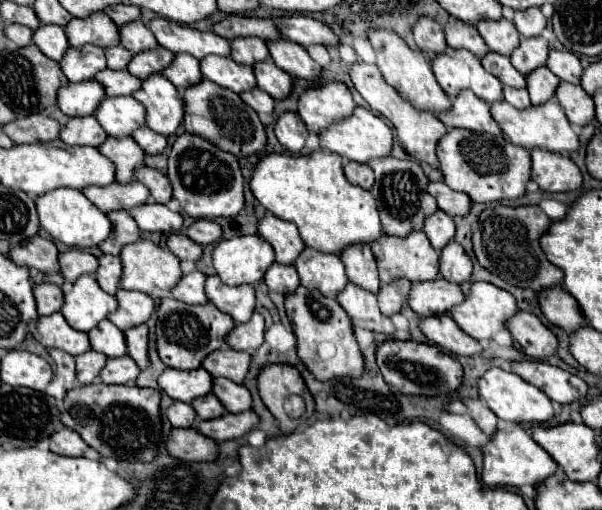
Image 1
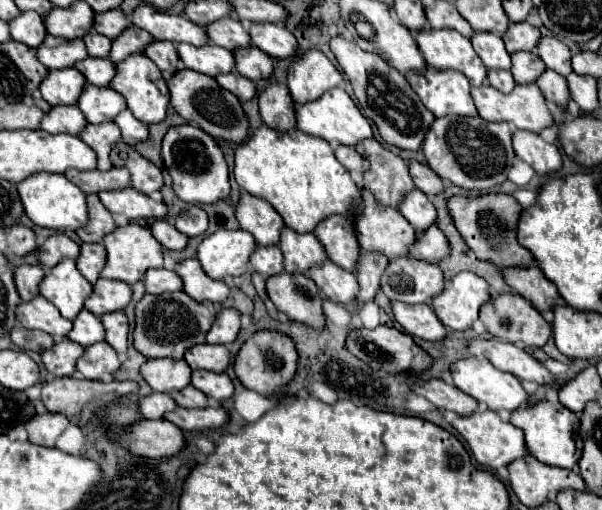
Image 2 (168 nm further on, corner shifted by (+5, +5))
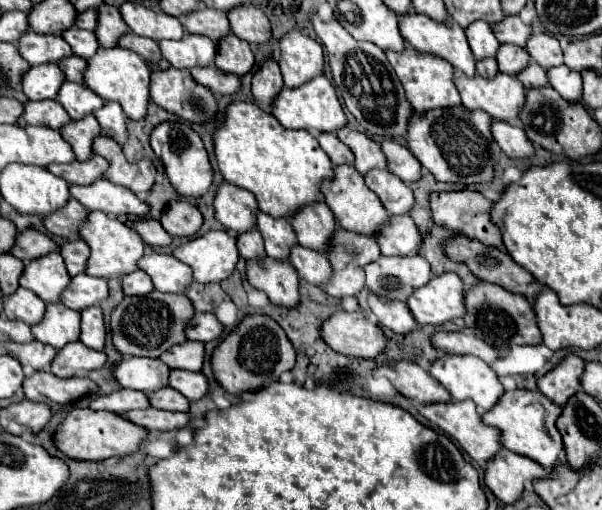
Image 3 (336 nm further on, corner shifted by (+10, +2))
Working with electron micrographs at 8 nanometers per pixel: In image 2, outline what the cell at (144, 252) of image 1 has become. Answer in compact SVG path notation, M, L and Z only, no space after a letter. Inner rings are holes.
M139 224L119 226L115 232L111 232L103 238L103 244L107 248L107 264L101 272L103 278L123 280L127 284L135 284L135 282L143 280L143 276L149 268L163 266L163 246L155 240L155 236L151 234L149 228L143 228Z

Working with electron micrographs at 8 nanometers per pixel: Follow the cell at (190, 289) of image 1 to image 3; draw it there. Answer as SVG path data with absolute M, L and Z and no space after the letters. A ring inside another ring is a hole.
M140 269L122 277L124 295L146 295L152 289L154 289L152 279L148 279L148 275L144 271L140 271Z

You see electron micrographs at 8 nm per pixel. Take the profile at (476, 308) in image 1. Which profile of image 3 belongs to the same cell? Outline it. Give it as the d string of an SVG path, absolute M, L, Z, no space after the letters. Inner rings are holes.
M456 273L432 277L424 287L418 287L406 301L412 317L420 325L442 325L464 315L464 289Z

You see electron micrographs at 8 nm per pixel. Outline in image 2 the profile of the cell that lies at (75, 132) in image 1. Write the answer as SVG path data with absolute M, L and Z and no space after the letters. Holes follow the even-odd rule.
M53 106L41 122L41 130L49 134L81 134L87 120L77 106Z

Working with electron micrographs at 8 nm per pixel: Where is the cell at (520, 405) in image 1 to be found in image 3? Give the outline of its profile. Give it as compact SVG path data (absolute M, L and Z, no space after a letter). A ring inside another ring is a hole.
M442 355L430 363L428 373L442 387L446 387L446 391L452 395L454 401L472 399L480 411L488 411L490 407L494 407L494 403L504 393L504 387L500 385L500 381L498 381L496 373L490 369L490 365L486 365L482 359L478 359L474 355Z

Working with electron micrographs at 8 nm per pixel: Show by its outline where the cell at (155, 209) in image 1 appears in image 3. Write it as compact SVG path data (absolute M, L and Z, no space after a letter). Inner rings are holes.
M100 179L92 185L70 185L70 195L80 201L88 211L102 211L108 217L116 215L134 215L144 217L150 207L140 201L132 191L108 181Z

